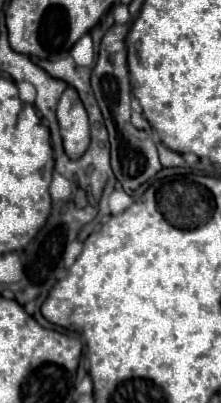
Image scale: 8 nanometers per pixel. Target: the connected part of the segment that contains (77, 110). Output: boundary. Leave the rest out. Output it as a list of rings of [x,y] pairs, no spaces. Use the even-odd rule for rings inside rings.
[[[72,86],[62,92],[56,114],[60,122],[64,150],[72,160],[76,160],[86,152],[90,144],[90,126],[84,104]]]

